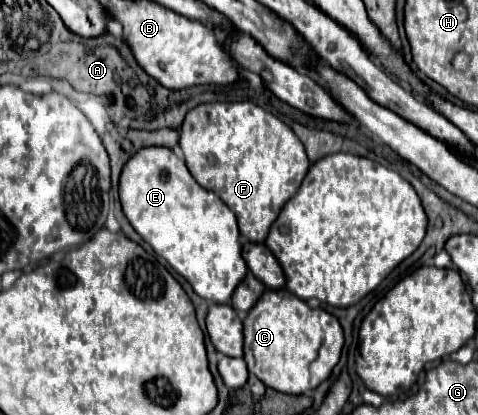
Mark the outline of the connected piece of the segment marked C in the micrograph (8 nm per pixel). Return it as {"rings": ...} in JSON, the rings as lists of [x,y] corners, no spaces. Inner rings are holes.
{"rings":[[[288,289],[266,291],[266,297],[254,305],[244,321],[244,361],[248,371],[262,379],[266,387],[288,395],[314,391],[326,381],[330,373],[322,369],[334,367],[340,359],[342,345],[344,331],[338,319],[324,309],[310,309],[306,301]]]}

